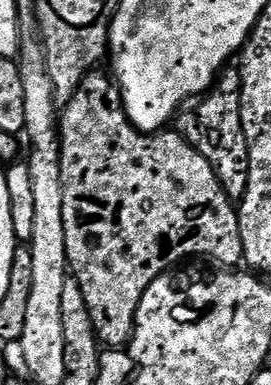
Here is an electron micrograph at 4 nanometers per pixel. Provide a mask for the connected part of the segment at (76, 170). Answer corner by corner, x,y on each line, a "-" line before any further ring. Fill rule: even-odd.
100,70
88,73
81,82
79,90
70,98
67,106
63,107
58,120
60,134
60,165
62,166
62,222
66,225
66,254
71,275
82,286
82,298
86,298
86,310
90,310
90,318
94,322
96,339
101,345
112,350
120,350
132,339
132,329
136,327
136,311
142,302
142,294
150,286
150,282
158,279
163,272
175,269
187,256
213,256
221,260
221,265
236,266
243,261
242,234
240,233
240,213
237,205
222,190
210,162
190,146
188,140
180,137
175,130
161,130
151,134
139,132
128,120
124,109
124,99
120,88
111,75
103,76

